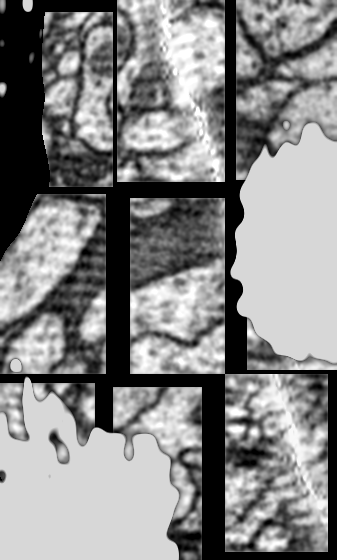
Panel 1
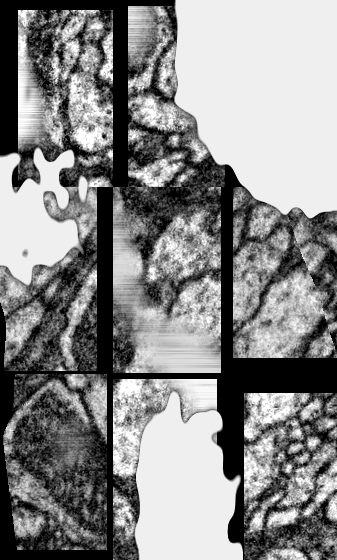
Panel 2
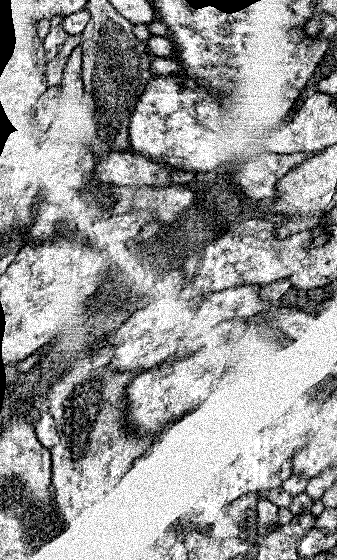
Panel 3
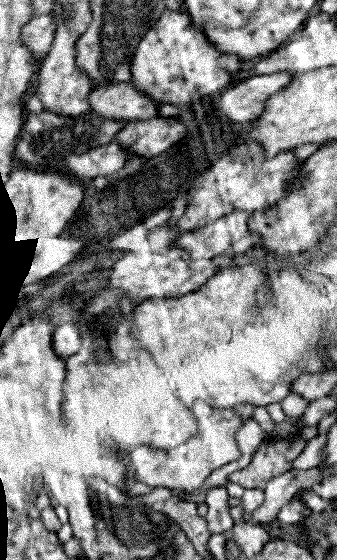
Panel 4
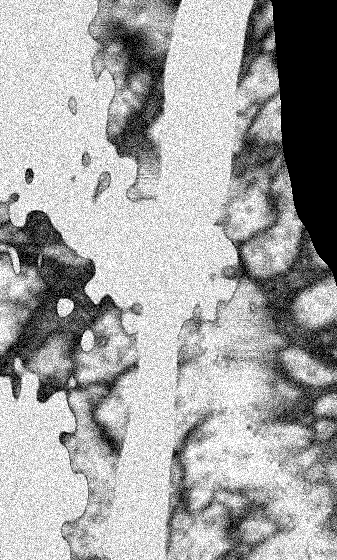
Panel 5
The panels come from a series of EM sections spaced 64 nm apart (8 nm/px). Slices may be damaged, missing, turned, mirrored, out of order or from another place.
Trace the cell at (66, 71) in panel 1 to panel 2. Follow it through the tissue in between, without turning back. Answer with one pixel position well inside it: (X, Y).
(73, 28)

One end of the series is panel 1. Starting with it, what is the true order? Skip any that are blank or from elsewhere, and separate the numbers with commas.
1, 4, 3, 5, 2

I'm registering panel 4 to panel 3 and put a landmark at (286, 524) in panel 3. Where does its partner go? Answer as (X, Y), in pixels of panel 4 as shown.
(281, 438)

